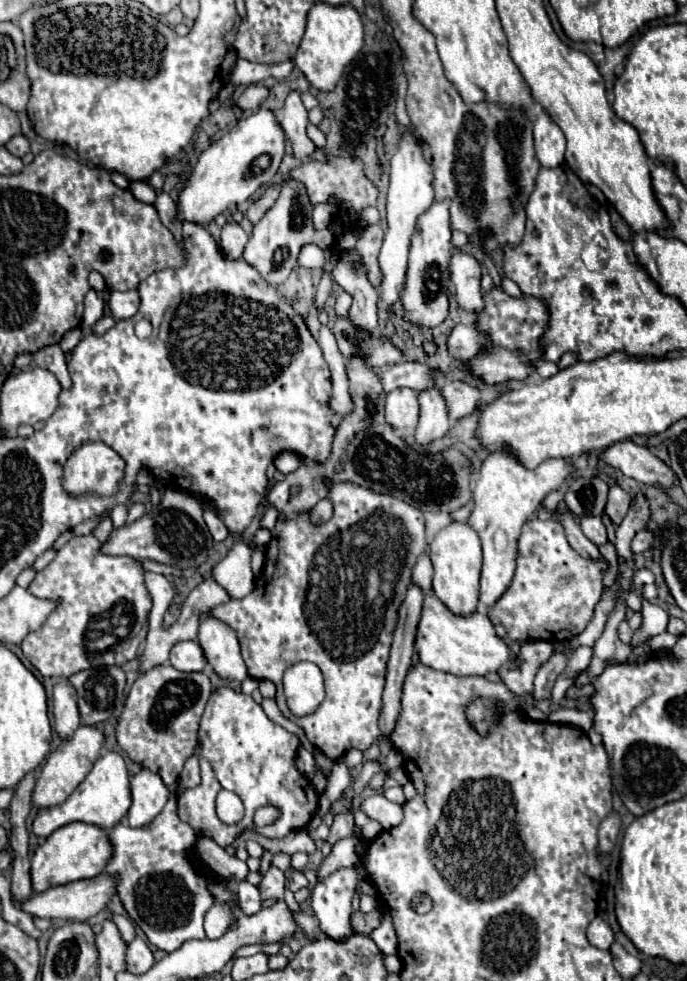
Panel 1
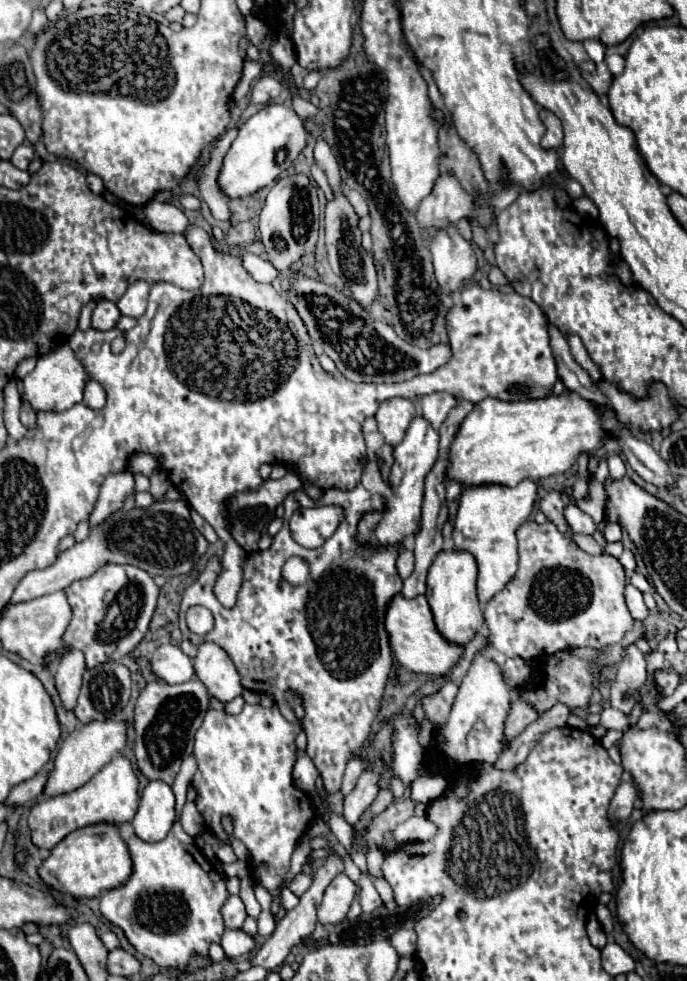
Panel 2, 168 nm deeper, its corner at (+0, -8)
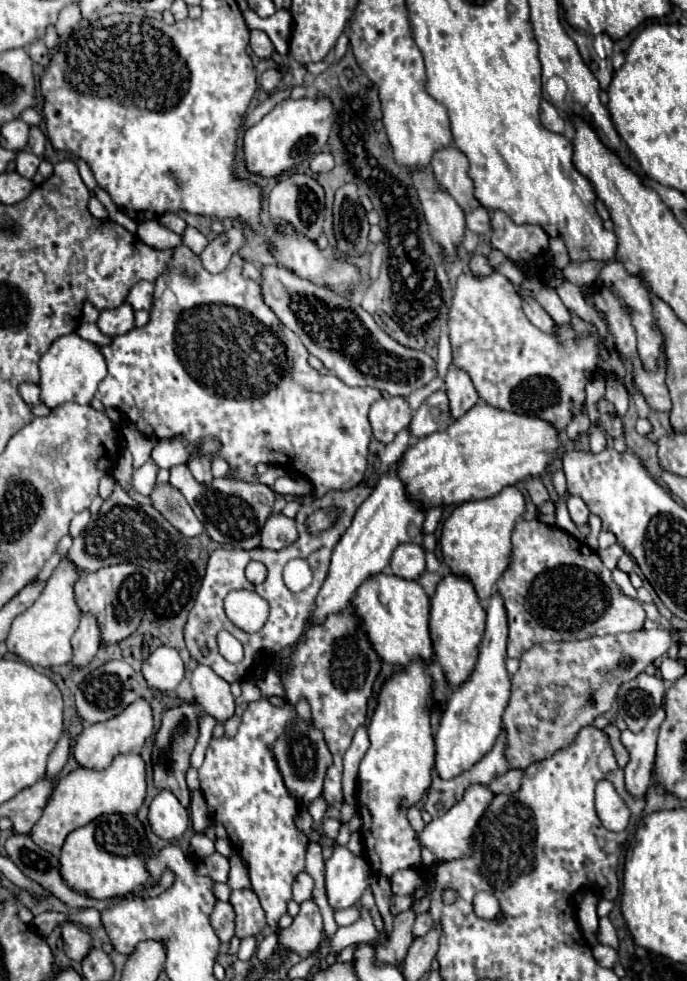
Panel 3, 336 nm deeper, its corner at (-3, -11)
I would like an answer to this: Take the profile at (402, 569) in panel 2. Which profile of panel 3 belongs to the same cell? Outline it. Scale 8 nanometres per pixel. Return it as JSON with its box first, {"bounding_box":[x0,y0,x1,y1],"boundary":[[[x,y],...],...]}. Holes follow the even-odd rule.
{"bounding_box":[390,543,426,579],"boundary":[[[402,543],[394,549],[390,571],[402,579],[418,579],[426,571],[424,551],[416,543]]]}

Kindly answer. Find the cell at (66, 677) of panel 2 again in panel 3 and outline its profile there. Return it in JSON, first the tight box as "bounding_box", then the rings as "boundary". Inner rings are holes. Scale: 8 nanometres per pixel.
{"bounding_box":[72,613,100,665],"boundary":[[[82,613],[80,627],[72,637],[72,665],[88,665],[100,647],[100,627],[94,613]]]}

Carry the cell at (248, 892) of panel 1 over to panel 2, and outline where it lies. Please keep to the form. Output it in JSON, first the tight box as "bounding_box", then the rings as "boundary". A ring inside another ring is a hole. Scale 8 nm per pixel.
{"bounding_box":[221,896,247,928],"boundary":[[[229,896],[229,900],[221,908],[221,914],[225,918],[225,926],[227,928],[241,928],[245,918],[247,918],[245,904],[243,904],[243,900],[239,896]]]}

